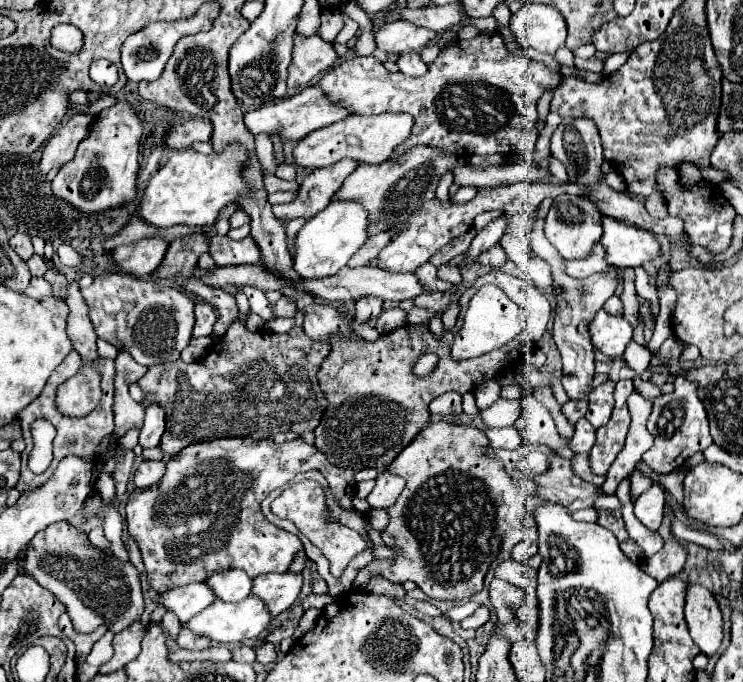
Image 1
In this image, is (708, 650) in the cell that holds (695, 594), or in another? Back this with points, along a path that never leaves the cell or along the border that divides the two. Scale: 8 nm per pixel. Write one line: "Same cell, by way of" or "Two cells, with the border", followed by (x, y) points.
Same cell, by way of (698, 630)

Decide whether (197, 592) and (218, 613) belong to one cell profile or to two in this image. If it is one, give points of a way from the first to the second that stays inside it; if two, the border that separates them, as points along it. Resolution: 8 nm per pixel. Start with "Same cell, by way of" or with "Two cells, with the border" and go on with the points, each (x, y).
Two cells, with the border (181, 624), (188, 622), (201, 610), (205, 610), (205, 608), (213, 605), (216, 599)

